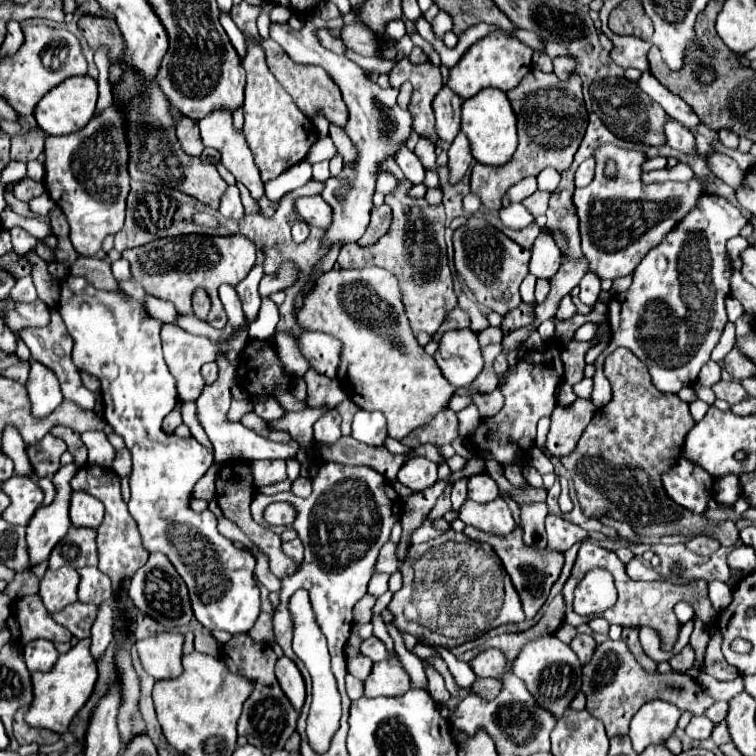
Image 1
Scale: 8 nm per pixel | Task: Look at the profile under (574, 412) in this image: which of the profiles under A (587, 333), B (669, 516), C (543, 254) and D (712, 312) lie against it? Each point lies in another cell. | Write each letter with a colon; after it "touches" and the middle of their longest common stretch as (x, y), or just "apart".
A: apart
B: touches (581, 435)
C: apart
D: touches (593, 403)

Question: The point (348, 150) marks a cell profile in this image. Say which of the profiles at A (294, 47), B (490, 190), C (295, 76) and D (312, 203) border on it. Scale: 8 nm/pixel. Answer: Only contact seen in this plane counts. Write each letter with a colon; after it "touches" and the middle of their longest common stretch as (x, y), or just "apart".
A: touches (353, 146)
B: apart
C: touches (336, 124)
D: apart

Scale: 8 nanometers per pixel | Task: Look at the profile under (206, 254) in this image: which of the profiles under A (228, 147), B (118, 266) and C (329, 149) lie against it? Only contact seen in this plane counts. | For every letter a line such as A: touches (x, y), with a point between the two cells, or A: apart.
A: apart
B: touches (129, 266)
C: apart

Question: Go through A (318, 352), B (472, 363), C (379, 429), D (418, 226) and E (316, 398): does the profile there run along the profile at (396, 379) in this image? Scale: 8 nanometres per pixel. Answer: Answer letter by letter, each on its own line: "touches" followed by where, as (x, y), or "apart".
A: touches (335, 338)
B: touches (442, 374)
C: touches (382, 415)
D: touches (398, 287)
E: touches (342, 388)

